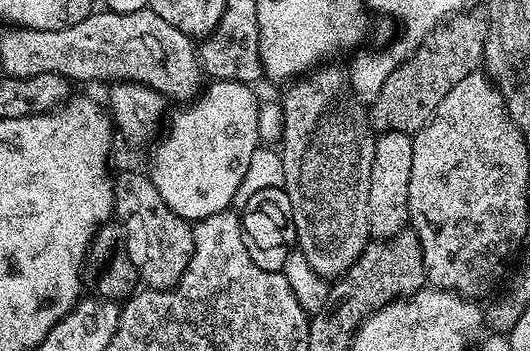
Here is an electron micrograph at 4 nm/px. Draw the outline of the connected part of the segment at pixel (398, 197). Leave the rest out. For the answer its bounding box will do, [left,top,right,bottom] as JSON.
[369,132,413,238]

